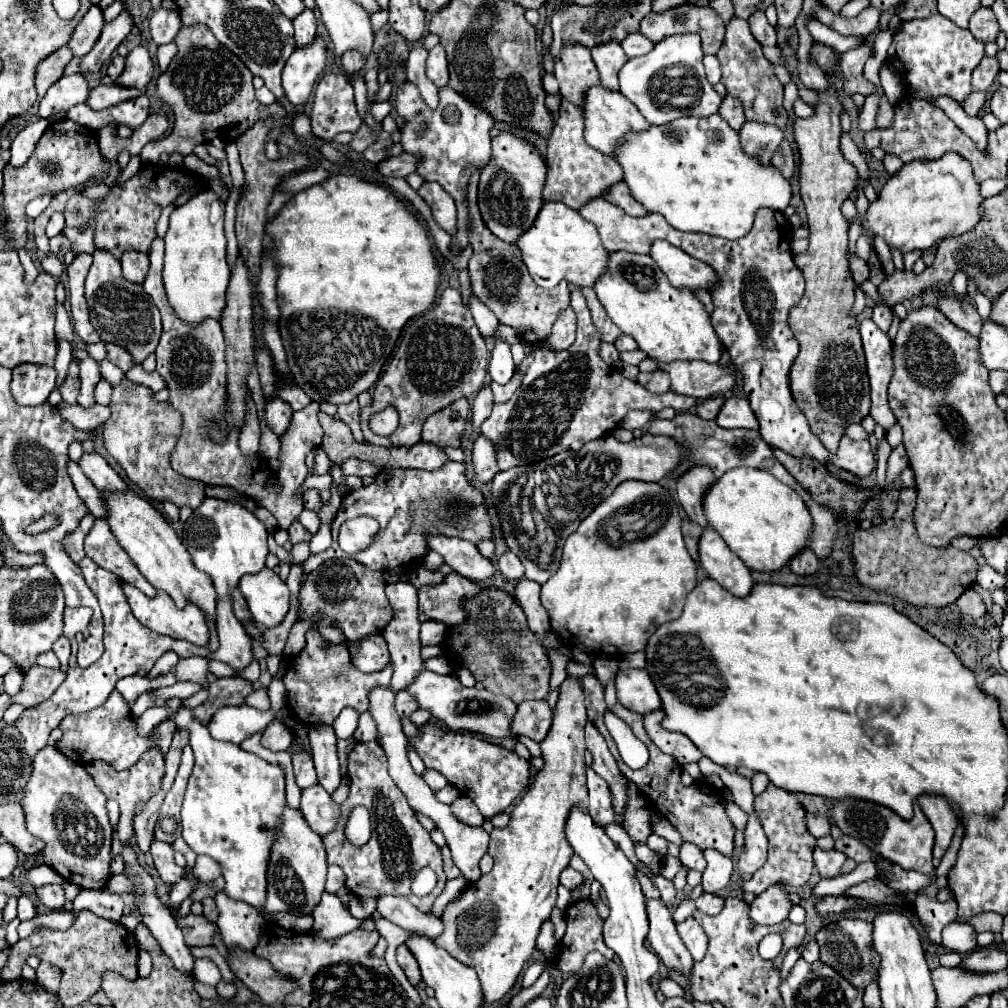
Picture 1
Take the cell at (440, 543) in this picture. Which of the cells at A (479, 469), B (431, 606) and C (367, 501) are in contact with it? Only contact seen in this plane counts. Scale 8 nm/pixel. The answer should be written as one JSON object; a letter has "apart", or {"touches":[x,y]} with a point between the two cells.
{"A":"apart","B":{"touches":[466,577]},"C":{"touches":[445,535]}}

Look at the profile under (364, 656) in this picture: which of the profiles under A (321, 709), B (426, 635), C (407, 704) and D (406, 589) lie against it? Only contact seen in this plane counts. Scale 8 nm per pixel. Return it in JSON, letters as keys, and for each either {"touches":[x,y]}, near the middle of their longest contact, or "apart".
{"A":{"touches":[360,669]},"B":"apart","C":"apart","D":{"touches":[386,646]}}

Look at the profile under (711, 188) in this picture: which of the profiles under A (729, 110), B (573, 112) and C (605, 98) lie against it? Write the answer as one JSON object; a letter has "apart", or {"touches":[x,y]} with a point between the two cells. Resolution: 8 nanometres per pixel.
{"A":{"touches":[726,122]},"B":{"touches":[619,165]},"C":{"touches":[626,134]}}

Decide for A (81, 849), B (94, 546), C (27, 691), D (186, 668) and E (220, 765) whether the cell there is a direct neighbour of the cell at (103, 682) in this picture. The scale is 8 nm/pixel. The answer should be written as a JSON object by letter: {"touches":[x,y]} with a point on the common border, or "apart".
{"A":{"touches":[38,751]},"B":{"touches":[103,567]},"C":{"touches":[50,695]},"D":{"touches":[191,656]},"E":"apart"}

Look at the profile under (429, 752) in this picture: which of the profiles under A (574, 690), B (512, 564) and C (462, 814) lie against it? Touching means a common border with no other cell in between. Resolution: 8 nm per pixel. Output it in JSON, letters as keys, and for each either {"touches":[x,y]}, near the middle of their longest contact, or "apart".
{"A":{"touches":[526,789]},"B":"apart","C":{"touches":[475,804]}}

